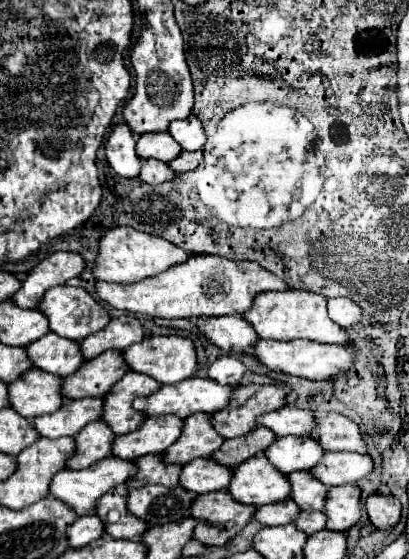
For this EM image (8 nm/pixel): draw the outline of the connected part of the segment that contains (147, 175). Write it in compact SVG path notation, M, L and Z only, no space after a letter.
M148 158L142 162L142 170L140 170L140 180L146 184L162 184L166 180L172 180L176 174L172 172L172 168L164 162L158 162L156 158Z

